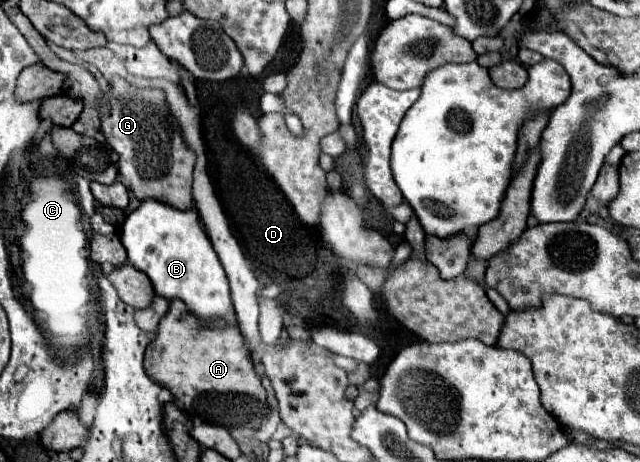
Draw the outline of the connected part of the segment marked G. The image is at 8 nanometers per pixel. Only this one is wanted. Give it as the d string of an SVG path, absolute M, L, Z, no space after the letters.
M116 79L110 87L106 87L104 97L110 109L102 109L102 131L106 135L108 145L120 155L118 159L118 175L128 181L128 189L140 199L154 199L166 203L174 209L188 211L190 203L190 187L192 187L192 169L194 169L194 153L184 145L180 127L174 117L170 117L170 109L166 107L162 91L156 89L136 89L122 79Z

